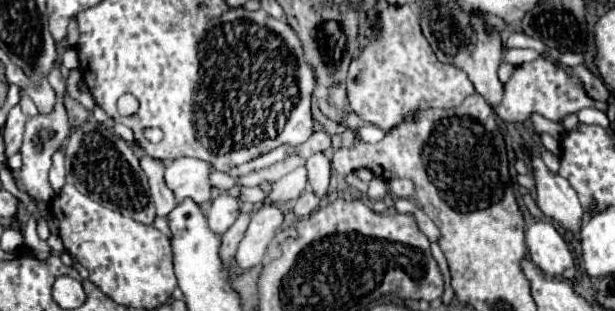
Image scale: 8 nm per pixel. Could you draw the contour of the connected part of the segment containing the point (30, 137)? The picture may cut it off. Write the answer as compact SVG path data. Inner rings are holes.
M54 66L50 70L50 74L46 76L50 86L56 90L56 96L58 96L58 104L56 104L56 110L50 112L50 116L46 114L38 114L38 116L32 116L28 118L26 122L26 134L24 134L24 144L20 148L20 154L24 158L24 166L20 170L20 178L22 178L22 184L26 188L26 192L32 196L32 198L38 198L38 200L44 200L44 202L50 202L50 198L54 196L54 190L50 188L50 182L48 182L48 170L50 170L50 164L52 164L52 154L56 148L60 148L68 134L70 134L70 122L68 122L68 116L66 116L66 108L64 108L64 92L66 92L66 82L62 78L62 72L58 66Z

